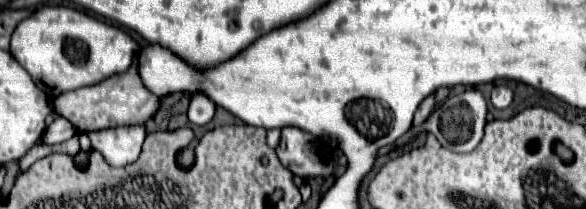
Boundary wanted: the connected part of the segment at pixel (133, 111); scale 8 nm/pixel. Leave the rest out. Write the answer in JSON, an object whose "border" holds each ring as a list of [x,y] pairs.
{"border":[[[130,66],[126,72],[114,74],[100,84],[60,94],[54,100],[54,110],[64,118],[68,118],[78,132],[96,132],[96,130],[118,128],[118,126],[146,124],[150,118],[158,114],[160,98],[144,88],[138,68]]]}

